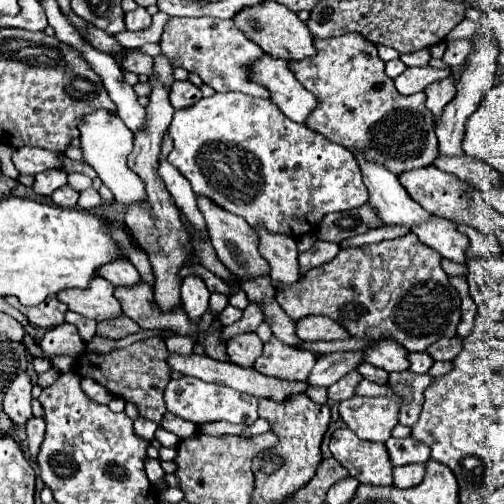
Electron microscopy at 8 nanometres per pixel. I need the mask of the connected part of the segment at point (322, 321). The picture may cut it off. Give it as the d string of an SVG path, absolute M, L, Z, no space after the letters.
M307 315L297 321L297 337L303 341L335 341L349 339L351 335L325 315Z

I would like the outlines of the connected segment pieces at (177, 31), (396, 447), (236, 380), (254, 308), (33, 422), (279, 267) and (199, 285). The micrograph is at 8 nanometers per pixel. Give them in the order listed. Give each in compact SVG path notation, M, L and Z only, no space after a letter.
M173 17L161 35L161 51L175 55L175 67L185 67L191 73L199 73L203 83L211 85L215 91L243 91L253 97L269 97L265 87L257 85L245 75L245 67L253 63L263 51L257 49L253 41L245 39L231 19Z
M391 437L385 443L385 447L389 451L393 467L401 467L409 463L427 463L431 457L431 449L413 437L407 437L407 439Z
M169 353L169 361L167 363L169 363L169 367L173 371L179 371L183 375L191 375L191 377L197 377L197 379L203 379L203 381L209 381L209 383L221 383L221 385L233 387L237 391L249 393L253 397L269 397L269 399L275 399L275 401L285 401L289 395L301 393L301 391L307 389L307 382L283 381L283 379L267 377L267 375L257 373L255 369L239 367L239 365L233 365L233 363L223 363L223 361L217 361L217 359L211 359L207 355L199 355L199 353L191 353L191 355Z
M249 303L249 307L243 311L243 317L233 323L233 325L227 325L223 327L223 341L227 341L227 337L233 337L233 335L239 335L239 333L245 333L245 331L255 331L265 319L265 313L263 313L263 305L259 303Z
M31 417L25 423L27 427L27 441L29 441L29 453L31 457L39 455L39 447L43 443L43 435L45 435L45 421L39 417Z
M257 225L253 229L259 235L259 253L271 267L271 279L287 285L299 281L299 253L295 247L295 239L285 233L271 233L263 225Z
M187 275L181 285L181 301L185 311L191 313L191 321L199 321L209 305L209 289L199 275Z

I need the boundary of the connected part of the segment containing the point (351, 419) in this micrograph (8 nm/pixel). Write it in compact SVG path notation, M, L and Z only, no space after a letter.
M351 397L343 403L339 403L339 415L345 421L345 425L361 439L367 441L387 441L391 437L391 429L399 423L399 407L395 401L383 399L383 397Z

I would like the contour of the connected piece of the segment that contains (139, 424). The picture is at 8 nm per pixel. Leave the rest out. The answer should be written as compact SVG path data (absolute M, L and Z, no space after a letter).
M137 417L137 419L133 421L133 427L135 427L135 433L137 433L141 439L153 441L153 435L155 435L155 431L157 431L157 425L155 425L153 421L147 421L147 419L143 419L143 417Z

